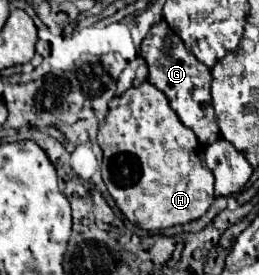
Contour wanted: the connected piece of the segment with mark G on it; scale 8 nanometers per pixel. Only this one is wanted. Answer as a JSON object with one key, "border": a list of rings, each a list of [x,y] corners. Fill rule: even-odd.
{"border":[[[165,19],[149,29],[147,37],[141,43],[141,57],[149,65],[147,79],[167,95],[169,105],[179,115],[181,123],[195,131],[199,143],[209,145],[209,143],[217,141],[219,127],[215,121],[215,113],[213,113],[213,105],[211,105],[211,89],[209,89],[211,69],[207,65],[201,65],[201,61],[197,61],[197,57],[193,57],[193,53],[189,53],[189,49],[185,49],[185,43],[181,41],[181,37],[177,37],[177,33],[173,33],[173,29],[169,29]]]}

